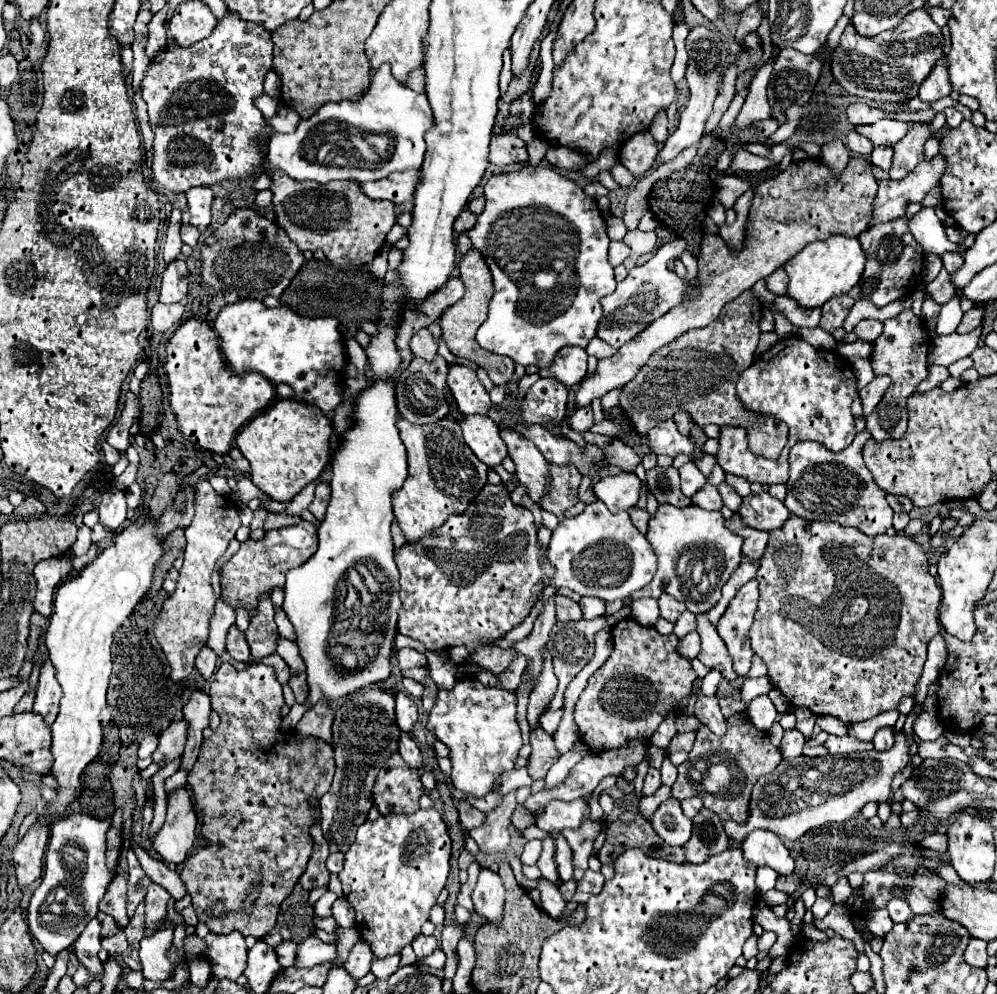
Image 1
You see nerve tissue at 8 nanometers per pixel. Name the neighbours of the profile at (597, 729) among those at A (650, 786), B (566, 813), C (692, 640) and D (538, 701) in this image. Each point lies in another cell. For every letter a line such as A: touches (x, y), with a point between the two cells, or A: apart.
A: apart
B: apart
C: touches (679, 652)
D: apart

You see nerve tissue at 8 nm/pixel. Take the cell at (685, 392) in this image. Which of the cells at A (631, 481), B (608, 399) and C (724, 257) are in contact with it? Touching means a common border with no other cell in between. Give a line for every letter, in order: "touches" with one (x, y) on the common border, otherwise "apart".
A: apart
B: touches (619, 396)
C: touches (685, 332)

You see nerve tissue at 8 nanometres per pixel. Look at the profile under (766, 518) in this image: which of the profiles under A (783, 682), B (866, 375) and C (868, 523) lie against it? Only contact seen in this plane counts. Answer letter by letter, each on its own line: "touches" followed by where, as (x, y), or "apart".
A: touches (781, 525)
B: apart
C: touches (786, 507)

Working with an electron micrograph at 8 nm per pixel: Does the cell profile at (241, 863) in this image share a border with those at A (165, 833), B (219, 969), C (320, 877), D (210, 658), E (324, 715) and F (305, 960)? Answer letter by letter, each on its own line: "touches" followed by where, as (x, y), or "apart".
A: touches (198, 822)
B: touches (229, 932)
C: touches (312, 850)
D: touches (212, 674)
E: touches (312, 735)
F: apart

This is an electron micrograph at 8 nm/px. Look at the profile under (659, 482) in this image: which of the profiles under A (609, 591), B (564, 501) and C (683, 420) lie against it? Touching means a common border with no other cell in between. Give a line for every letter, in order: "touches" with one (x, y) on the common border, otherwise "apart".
A: apart
B: apart
C: apart

